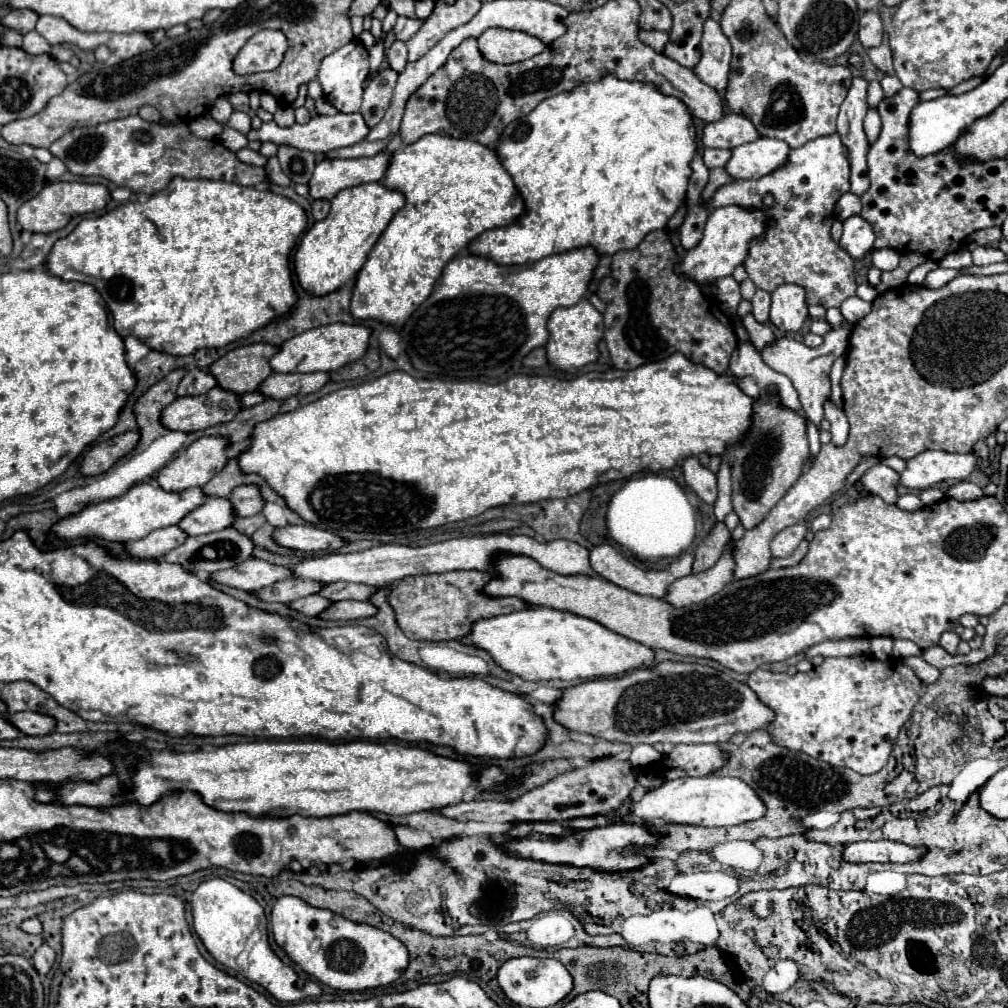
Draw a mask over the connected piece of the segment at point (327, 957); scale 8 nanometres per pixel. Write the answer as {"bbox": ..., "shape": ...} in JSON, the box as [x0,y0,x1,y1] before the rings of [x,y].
{"bbox":[272,897,408,991],"shape":[[[280,897],[272,907],[272,935],[278,947],[320,983],[340,991],[364,991],[396,981],[408,967],[408,949],[390,933],[352,923],[328,909],[316,909],[298,897]]]}

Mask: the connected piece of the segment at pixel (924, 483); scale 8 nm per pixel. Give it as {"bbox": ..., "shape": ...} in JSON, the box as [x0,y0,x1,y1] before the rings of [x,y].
{"bbox":[900,451,976,489],"shape":[[[924,451],[906,461],[900,483],[910,489],[928,489],[934,483],[948,479],[968,479],[976,465],[974,453],[944,453]]]}

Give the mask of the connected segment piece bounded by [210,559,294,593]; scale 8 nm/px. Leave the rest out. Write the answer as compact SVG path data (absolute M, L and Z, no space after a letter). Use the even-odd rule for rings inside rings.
M248 559L248 561L244 561L244 565L236 565L232 569L214 573L210 577L222 585L230 585L236 589L256 593L264 587L274 585L276 581L292 577L292 575L294 575L294 571L290 567L274 565L274 563L268 563L262 559Z

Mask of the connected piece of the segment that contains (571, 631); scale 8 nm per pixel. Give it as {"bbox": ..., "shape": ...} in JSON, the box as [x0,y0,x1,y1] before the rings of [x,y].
{"bbox":[462,607,654,681],"shape":[[[552,607],[524,609],[476,621],[472,633],[462,641],[486,649],[502,669],[528,681],[620,677],[632,669],[652,667],[654,661],[654,651],[650,647],[618,635],[598,621]]]}

